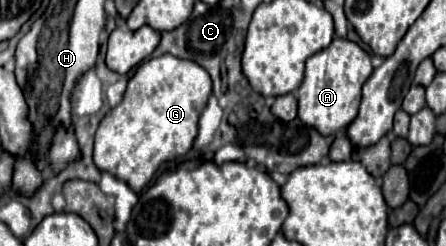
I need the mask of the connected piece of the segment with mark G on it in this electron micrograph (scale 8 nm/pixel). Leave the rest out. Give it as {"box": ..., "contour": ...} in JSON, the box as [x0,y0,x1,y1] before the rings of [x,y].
{"box":[93,53,211,193],"contour":[[[169,53],[143,61],[137,67],[135,75],[129,79],[123,101],[103,117],[97,129],[93,161],[97,161],[97,167],[101,171],[109,171],[117,179],[123,179],[135,193],[141,193],[161,163],[185,155],[193,147],[193,141],[199,131],[197,121],[207,105],[209,95],[211,95],[211,77],[195,61],[179,59]]]}

